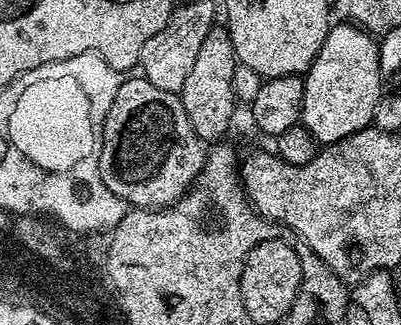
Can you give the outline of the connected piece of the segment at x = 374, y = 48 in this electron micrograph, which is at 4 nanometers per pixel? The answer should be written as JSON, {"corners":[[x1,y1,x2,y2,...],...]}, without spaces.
{"corners":[[353,23,331,24,324,47,304,74,301,124,325,147,362,129,371,128,374,112,384,95,378,41]]}

